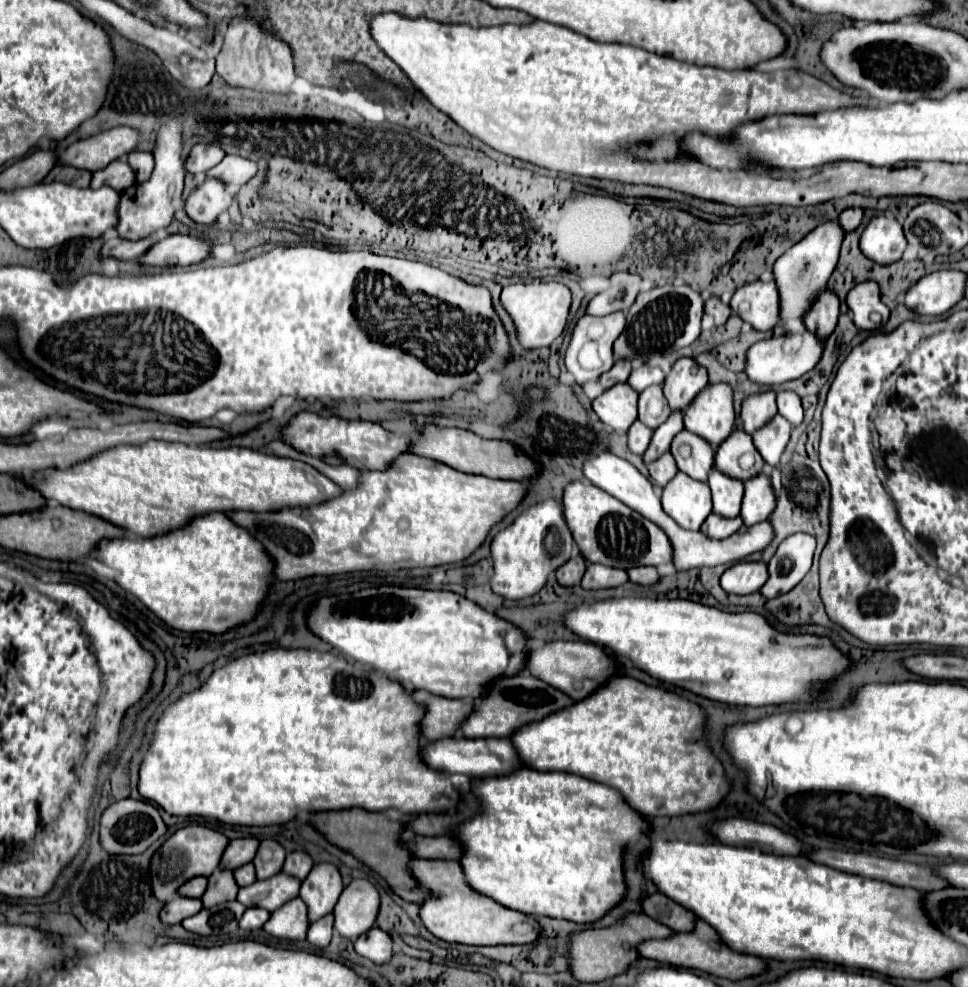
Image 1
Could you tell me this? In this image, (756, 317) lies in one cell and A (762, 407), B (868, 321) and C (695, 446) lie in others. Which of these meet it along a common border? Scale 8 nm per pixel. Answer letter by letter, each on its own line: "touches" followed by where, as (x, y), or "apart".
A: apart
B: apart
C: apart

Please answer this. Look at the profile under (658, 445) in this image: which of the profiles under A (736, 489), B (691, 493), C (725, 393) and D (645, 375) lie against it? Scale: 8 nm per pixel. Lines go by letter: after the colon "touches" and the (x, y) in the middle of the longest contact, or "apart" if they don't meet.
A: apart
B: apart
C: touches (682, 420)
D: apart

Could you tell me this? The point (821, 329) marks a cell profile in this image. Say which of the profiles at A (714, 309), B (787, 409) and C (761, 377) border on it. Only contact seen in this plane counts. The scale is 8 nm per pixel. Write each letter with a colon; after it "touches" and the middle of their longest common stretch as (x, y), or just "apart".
A: apart
B: apart
C: touches (816, 334)

